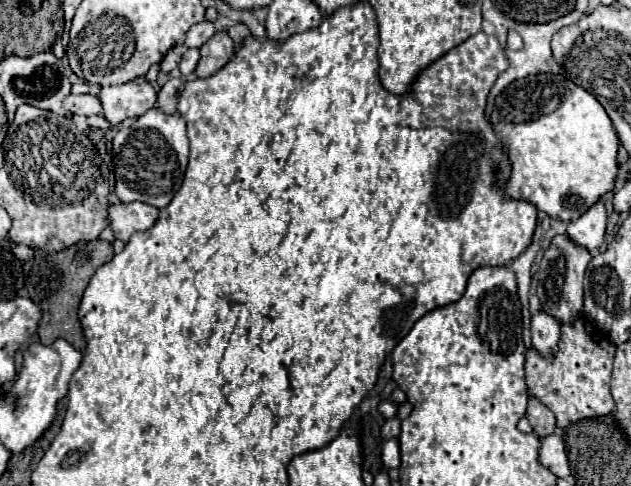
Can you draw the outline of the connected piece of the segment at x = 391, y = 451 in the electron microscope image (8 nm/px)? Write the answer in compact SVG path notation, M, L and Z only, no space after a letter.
M387 440L381 452L381 460L385 468L399 468L399 440Z

